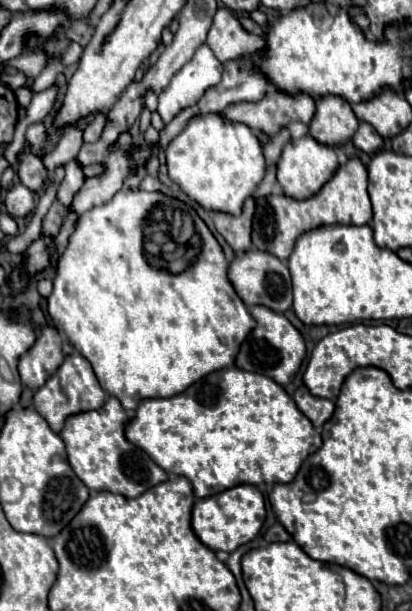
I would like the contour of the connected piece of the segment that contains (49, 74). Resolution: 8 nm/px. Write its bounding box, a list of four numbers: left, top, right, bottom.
[31,62,66,94]

